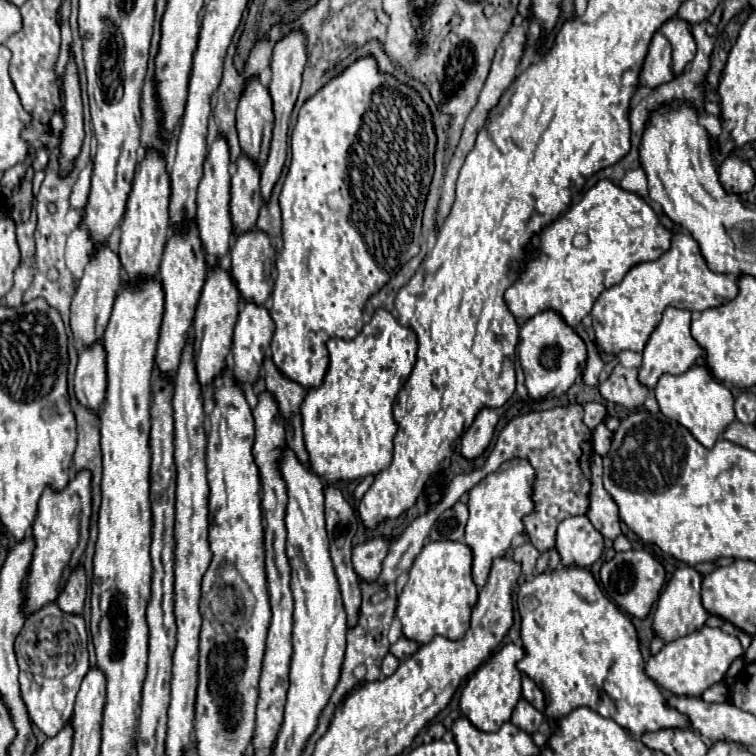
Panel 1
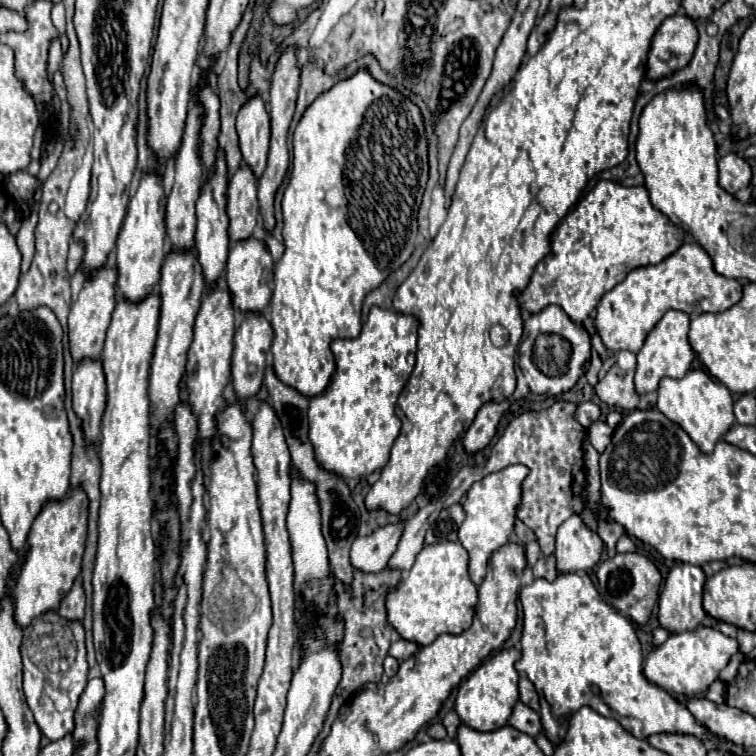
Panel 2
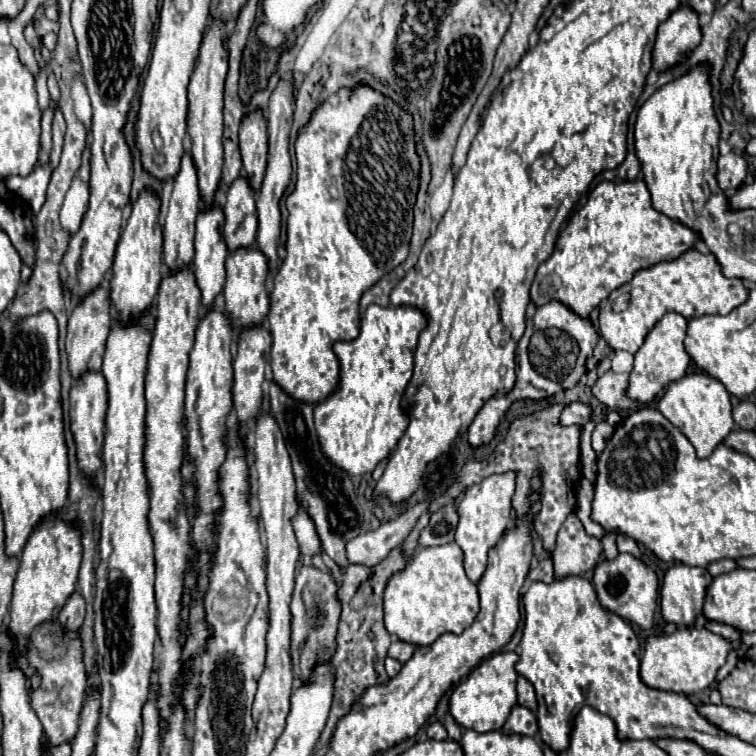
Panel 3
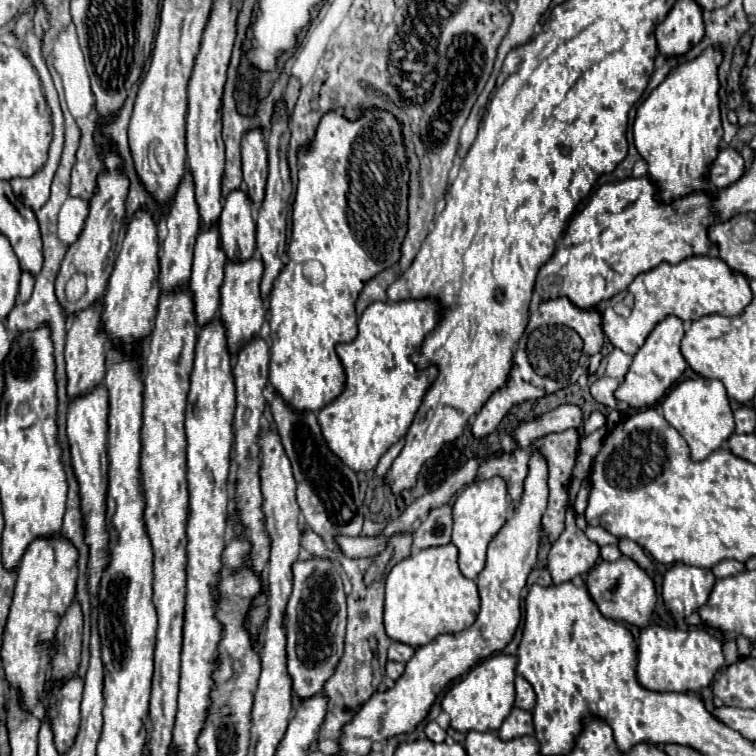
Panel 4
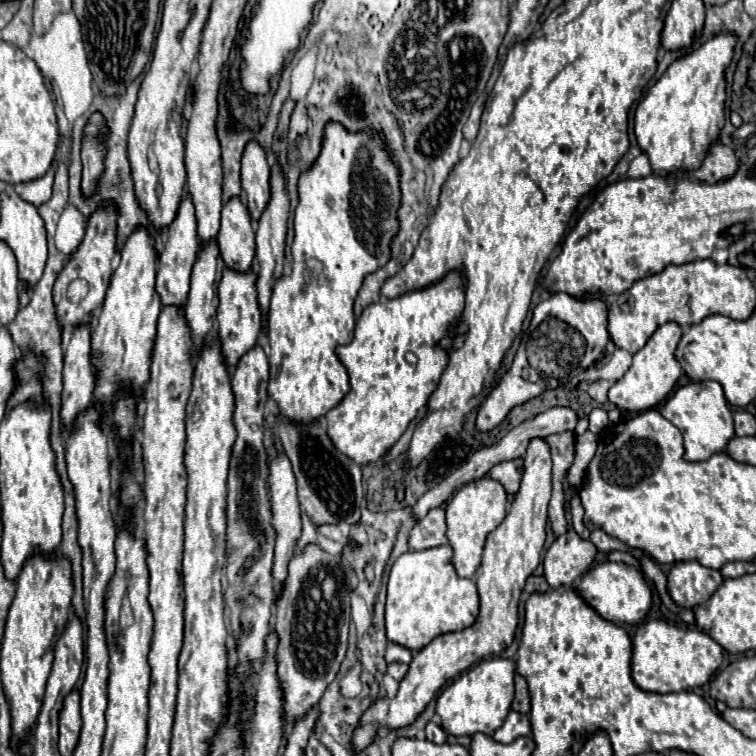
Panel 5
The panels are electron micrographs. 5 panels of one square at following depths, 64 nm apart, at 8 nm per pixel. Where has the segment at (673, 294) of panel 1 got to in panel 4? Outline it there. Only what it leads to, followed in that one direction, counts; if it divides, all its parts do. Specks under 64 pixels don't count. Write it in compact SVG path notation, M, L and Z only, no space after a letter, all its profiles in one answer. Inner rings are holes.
M692 256L680 264L660 264L658 268L636 276L636 280L628 286L628 292L634 296L630 316L616 314L614 308L608 308L608 304L602 312L606 338L626 354L636 354L652 328L666 316L676 316L682 322L694 322L708 314L738 316L754 298L748 278L740 272L732 272L724 260L714 256Z

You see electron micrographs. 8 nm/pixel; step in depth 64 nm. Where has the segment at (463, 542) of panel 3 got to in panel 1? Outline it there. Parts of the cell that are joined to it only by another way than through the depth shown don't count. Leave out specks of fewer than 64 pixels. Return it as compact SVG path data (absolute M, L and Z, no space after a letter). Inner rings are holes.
M508 460L504 462L494 474L488 474L484 480L480 480L472 490L468 498L468 522L464 530L464 542L472 550L472 578L478 588L486 584L490 564L496 556L504 556L510 550L510 542L516 534L522 532L524 524L522 518L532 512L534 504L530 500L530 484L534 480L534 468L528 464L528 460Z

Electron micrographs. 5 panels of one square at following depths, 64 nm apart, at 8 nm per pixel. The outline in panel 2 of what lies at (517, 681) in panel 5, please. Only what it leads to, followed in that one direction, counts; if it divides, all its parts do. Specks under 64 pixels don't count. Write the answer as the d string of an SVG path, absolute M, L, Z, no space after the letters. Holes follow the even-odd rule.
M520 674L520 684L518 684L518 688L520 688L520 702L528 704L534 712L538 712L538 710L540 710L540 706L538 706L538 694L536 694L536 690L534 690L534 684L532 684L524 674Z

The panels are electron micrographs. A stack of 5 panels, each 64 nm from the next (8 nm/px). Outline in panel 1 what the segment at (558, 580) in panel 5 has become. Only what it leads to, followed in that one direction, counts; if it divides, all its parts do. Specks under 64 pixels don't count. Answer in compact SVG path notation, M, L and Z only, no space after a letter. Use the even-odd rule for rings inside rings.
M572 516L560 522L556 550L562 566L568 568L576 564L580 568L590 568L602 556L604 538L586 516Z

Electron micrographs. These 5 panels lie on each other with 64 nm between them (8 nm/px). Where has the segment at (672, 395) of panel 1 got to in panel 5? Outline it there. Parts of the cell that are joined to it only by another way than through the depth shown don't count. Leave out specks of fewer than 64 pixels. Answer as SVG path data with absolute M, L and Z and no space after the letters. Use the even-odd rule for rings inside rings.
M698 382L678 388L662 406L662 416L682 432L684 458L690 462L708 460L712 454L724 452L728 440L734 438L732 412L718 382Z

